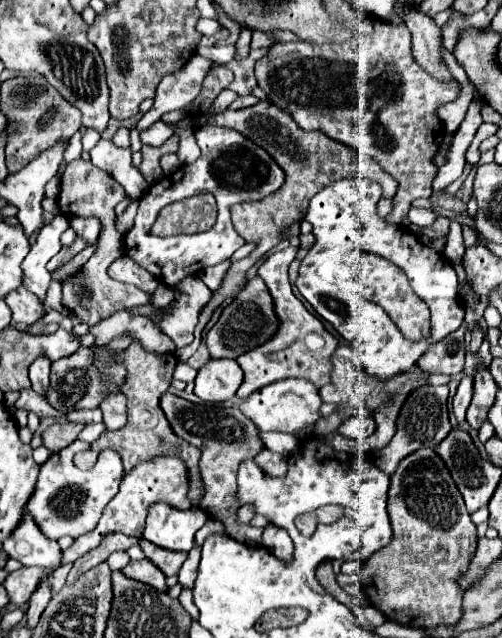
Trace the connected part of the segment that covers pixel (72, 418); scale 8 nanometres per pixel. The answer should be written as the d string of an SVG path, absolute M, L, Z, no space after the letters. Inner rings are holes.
M81 410L81 412L69 412L67 414L69 422L85 422L85 424L97 424L101 422L101 410Z

